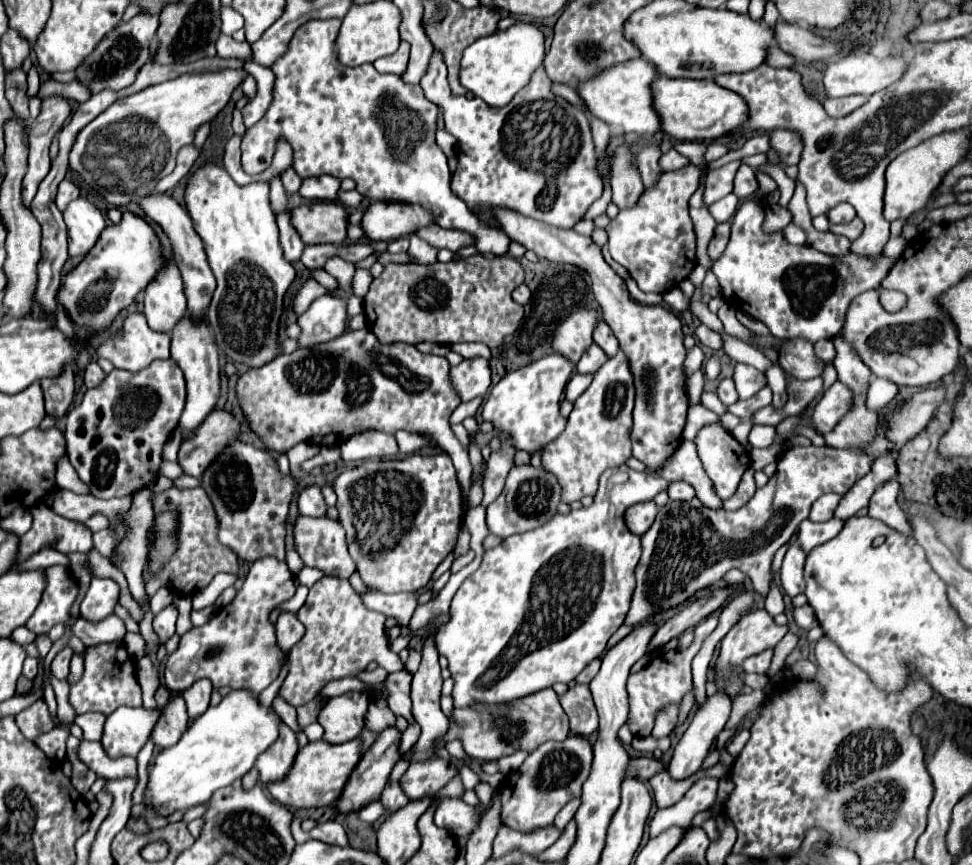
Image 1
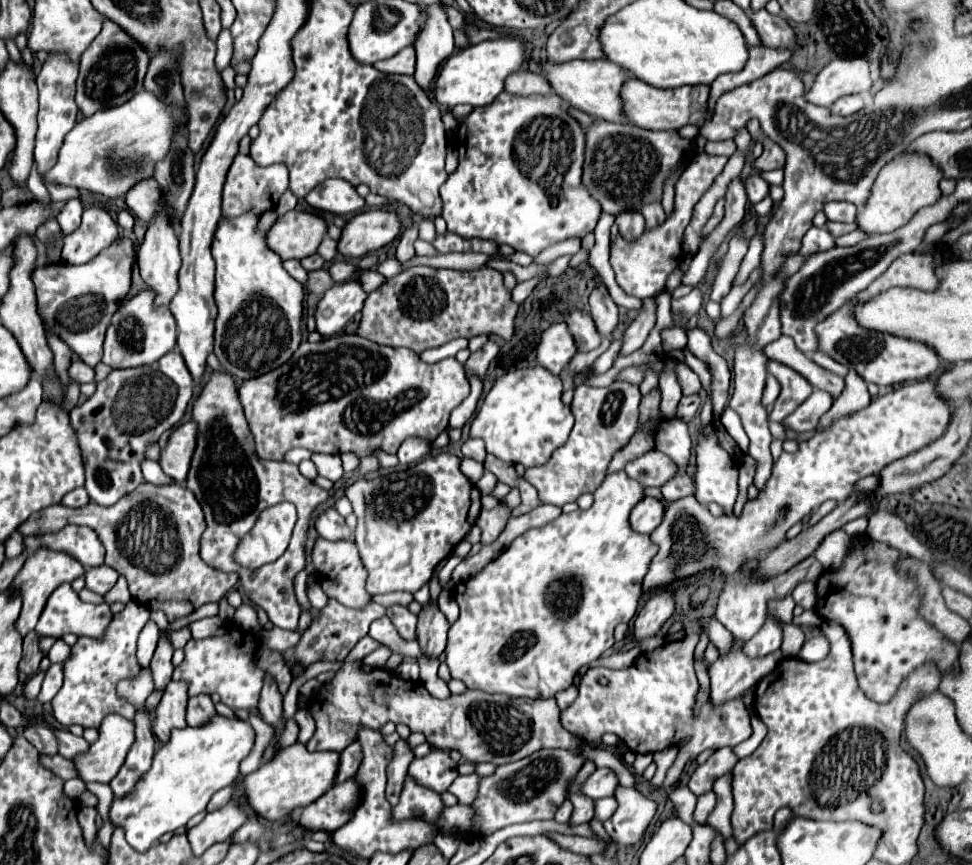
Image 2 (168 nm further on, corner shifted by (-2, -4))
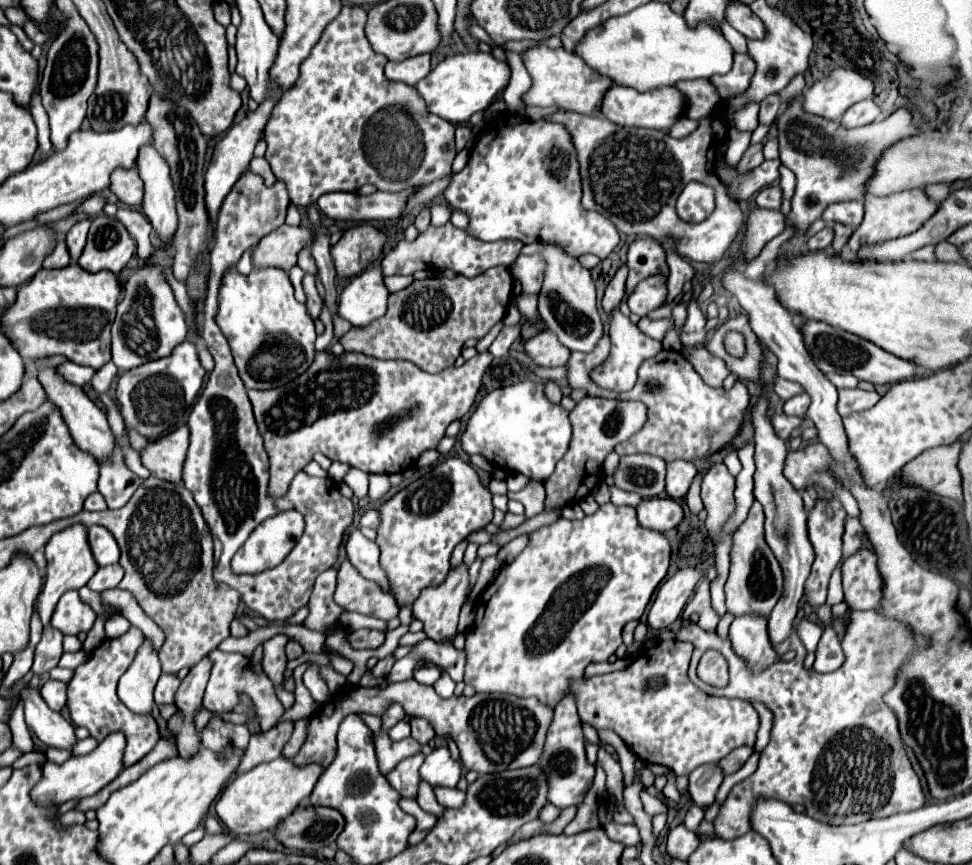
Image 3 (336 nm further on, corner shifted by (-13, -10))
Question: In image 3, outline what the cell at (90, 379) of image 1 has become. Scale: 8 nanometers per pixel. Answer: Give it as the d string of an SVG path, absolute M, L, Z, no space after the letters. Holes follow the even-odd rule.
M69 360L63 362L63 364L59 364L55 370L57 370L57 374L59 374L65 382L75 384L75 386L83 386L83 384L89 382L89 380L93 378L93 374L95 374L93 368L81 366L81 364L73 364L73 362L69 362Z

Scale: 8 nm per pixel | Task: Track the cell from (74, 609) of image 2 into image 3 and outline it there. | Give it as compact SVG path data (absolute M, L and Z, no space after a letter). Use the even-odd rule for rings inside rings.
M75 590L65 592L53 612L51 626L61 630L63 634L79 634L89 632L95 622L95 612L89 604L85 604Z

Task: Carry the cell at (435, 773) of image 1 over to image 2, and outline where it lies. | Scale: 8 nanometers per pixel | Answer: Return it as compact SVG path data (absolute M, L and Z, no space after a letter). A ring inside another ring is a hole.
M432 750L424 758L414 758L408 774L424 788L434 792L446 792L450 784L458 778L456 762L446 750Z

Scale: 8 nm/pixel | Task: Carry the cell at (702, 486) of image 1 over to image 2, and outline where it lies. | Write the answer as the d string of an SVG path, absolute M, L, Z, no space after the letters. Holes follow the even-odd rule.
M660 450L646 452L638 460L630 462L624 470L640 484L656 488L662 488L670 478L674 478L674 474L678 474L678 466L674 466L674 462L670 462L670 458L666 458L666 454Z

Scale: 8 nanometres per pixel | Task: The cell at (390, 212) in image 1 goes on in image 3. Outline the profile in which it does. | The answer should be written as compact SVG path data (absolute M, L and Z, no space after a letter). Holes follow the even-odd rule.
M369 224L349 228L341 236L341 240L335 246L331 246L331 258L337 276L351 278L369 268L371 264L375 264L383 244L385 236Z

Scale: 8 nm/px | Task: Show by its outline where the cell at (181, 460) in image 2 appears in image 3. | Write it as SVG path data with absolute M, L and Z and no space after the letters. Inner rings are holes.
M179 426L173 432L159 436L157 440L149 440L139 454L141 464L157 478L179 482L187 446L189 446L189 430L185 426Z

